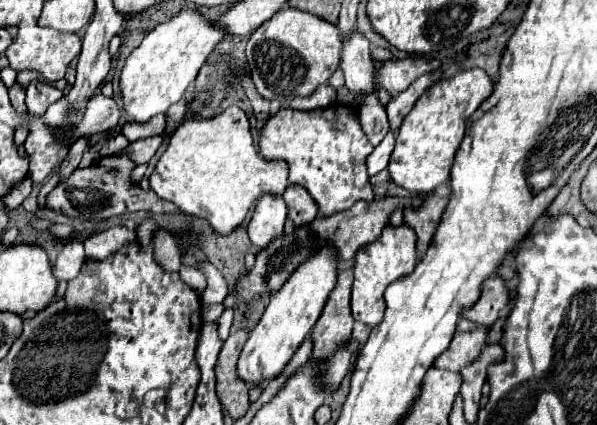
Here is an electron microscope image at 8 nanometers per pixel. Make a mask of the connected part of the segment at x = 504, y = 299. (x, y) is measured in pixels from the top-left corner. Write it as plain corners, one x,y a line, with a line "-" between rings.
494,275
484,281
482,295
474,303
474,307
466,309
462,315
470,321
476,321
482,325
492,325
500,317
500,311
510,305
510,301
512,301
512,297
506,287
506,281
500,275

